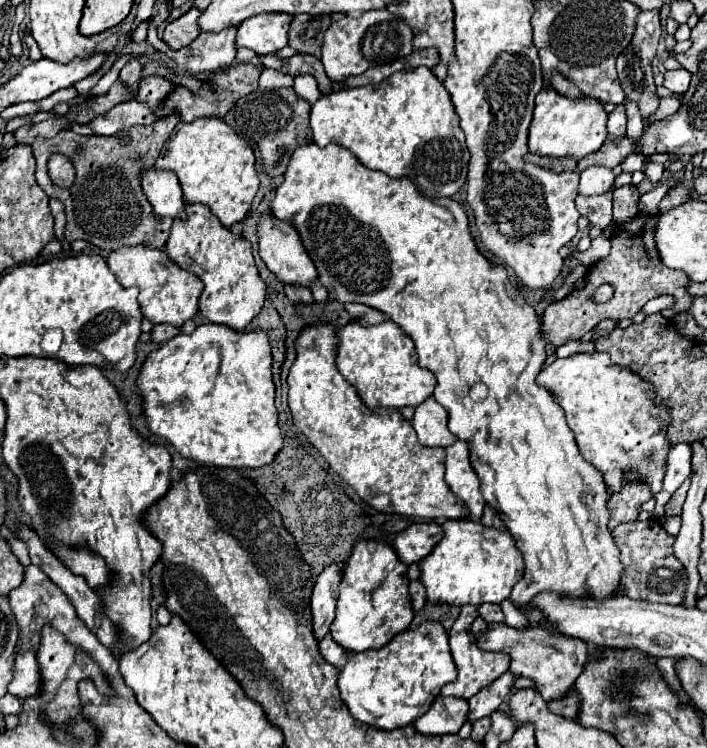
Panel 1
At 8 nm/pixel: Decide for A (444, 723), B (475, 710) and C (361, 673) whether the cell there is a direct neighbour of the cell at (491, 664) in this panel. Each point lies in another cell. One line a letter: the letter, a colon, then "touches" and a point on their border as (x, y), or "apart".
A: touches (454, 696)
B: touches (490, 684)
C: touches (454, 663)

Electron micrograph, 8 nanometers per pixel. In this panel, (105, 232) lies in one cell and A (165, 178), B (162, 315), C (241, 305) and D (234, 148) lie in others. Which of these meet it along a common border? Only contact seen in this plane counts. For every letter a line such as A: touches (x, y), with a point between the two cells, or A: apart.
A: touches (146, 196)
B: touches (135, 245)
C: touches (169, 233)
D: touches (166, 142)

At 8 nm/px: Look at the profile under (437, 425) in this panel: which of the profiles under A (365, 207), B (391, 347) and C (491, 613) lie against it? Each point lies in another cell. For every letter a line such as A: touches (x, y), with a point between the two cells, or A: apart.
A: touches (448, 416)
B: touches (423, 401)
C: apart

